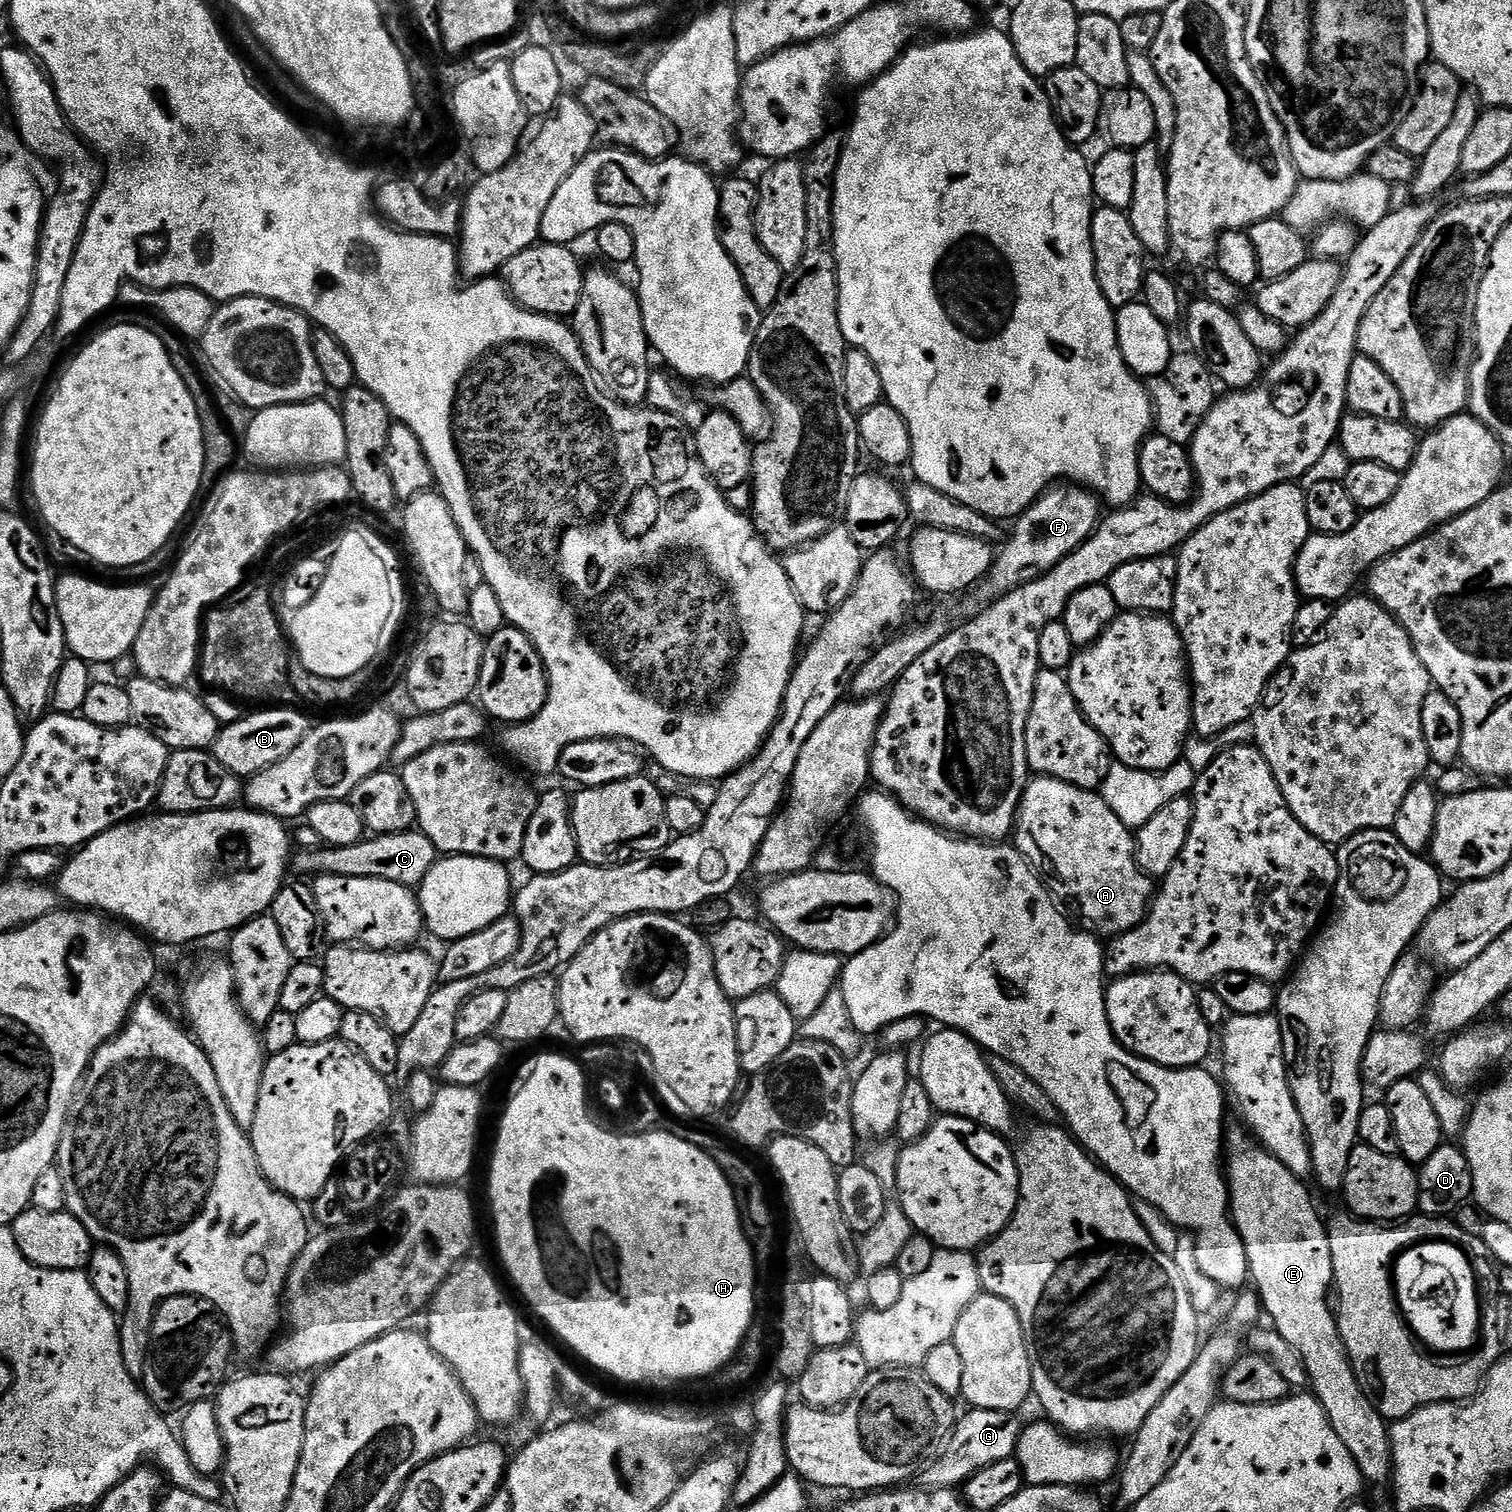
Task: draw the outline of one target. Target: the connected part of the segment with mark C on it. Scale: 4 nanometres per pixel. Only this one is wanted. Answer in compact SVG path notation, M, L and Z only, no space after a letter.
M419 830L399 832L389 836L373 835L365 838L354 846L338 846L330 848L321 846L300 850L293 855L290 868L300 878L317 876L341 876L342 878L382 878L386 882L398 882L409 886L418 886L430 874L436 864L438 853L434 842L426 838Z

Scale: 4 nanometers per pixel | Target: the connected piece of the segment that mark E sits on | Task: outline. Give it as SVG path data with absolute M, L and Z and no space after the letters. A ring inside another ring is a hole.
M1229 1127L1226 1132L1230 1219L1244 1243L1248 1275L1251 1283L1256 1283L1254 1291L1260 1298L1263 1315L1272 1319L1269 1320L1271 1327L1282 1334L1282 1338L1286 1338L1286 1342L1290 1342L1290 1346L1294 1346L1294 1350L1298 1350L1298 1354L1302 1356L1311 1395L1315 1396L1322 1410L1326 1410L1326 1418L1330 1426L1334 1426L1334 1434L1338 1434L1338 1438L1342 1438L1342 1443L1346 1445L1346 1450L1350 1450L1350 1458L1354 1458L1365 1485L1369 1489L1387 1489L1392 1483L1390 1424L1370 1402L1368 1393L1358 1382L1346 1346L1342 1342L1337 1313L1328 1309L1328 1291L1331 1293L1334 1288L1328 1228L1316 1213L1316 1204L1304 1185L1305 1181L1295 1176L1277 1156L1257 1143L1243 1127L1240 1128Z

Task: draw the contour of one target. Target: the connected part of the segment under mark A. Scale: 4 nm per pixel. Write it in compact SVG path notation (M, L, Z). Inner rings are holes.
M1049 776L1029 779L1024 786L1020 808L1016 811L1014 846L1044 881L1044 887L1053 897L1068 903L1067 915L1083 931L1100 938L1115 938L1139 926L1148 915L1148 906L1154 895L1153 877L1146 875L1138 866L1133 829L1127 828L1122 818L1106 806L1099 791L1079 788Z

